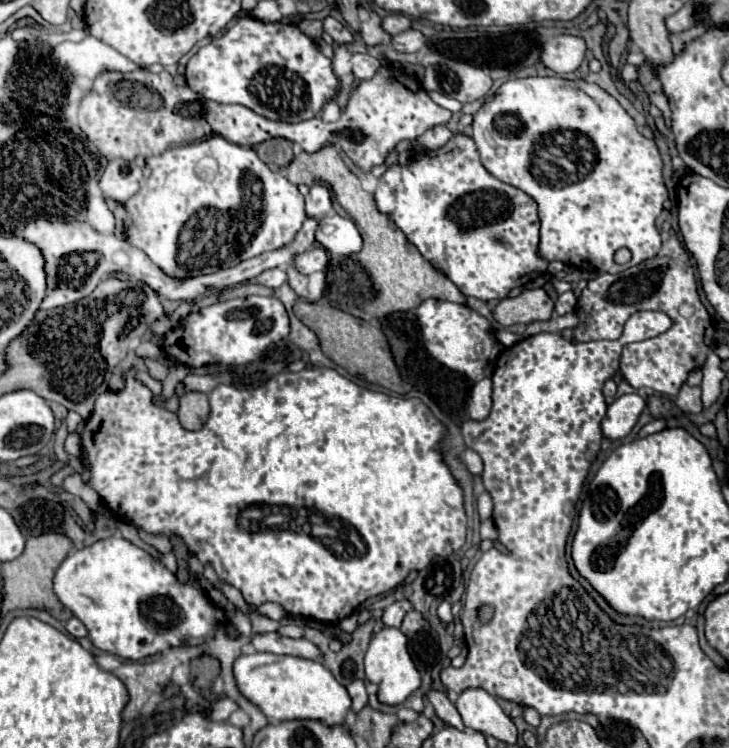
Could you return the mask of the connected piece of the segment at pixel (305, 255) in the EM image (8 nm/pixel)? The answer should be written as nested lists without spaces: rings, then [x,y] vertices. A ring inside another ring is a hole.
[[[313,247],[309,251],[303,251],[299,255],[295,255],[293,259],[293,265],[299,273],[303,275],[311,275],[311,273],[317,273],[317,271],[325,271],[329,263],[329,255],[323,247]]]

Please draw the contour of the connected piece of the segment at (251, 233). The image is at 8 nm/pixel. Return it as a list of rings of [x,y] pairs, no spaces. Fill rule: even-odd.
[[[219,135],[191,145],[171,147],[161,155],[149,157],[147,165],[151,167],[151,177],[125,203],[125,239],[173,279],[211,275],[261,253],[281,249],[293,243],[307,217],[305,199],[297,185],[289,183],[279,171],[271,171],[251,147],[239,147]]]

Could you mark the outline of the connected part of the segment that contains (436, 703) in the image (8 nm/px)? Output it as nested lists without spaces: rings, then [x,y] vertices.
[[[429,689],[427,695],[425,695],[425,699],[435,707],[439,719],[443,719],[447,725],[451,725],[451,727],[455,727],[455,729],[465,729],[459,711],[455,709],[455,705],[449,701],[449,697],[447,697],[443,691]]]

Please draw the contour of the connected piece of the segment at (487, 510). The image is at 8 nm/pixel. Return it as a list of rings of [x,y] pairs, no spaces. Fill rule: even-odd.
[[[483,491],[481,495],[479,495],[479,499],[477,499],[477,510],[478,514],[481,515],[481,519],[487,519],[487,517],[491,517],[491,496],[487,491]]]

